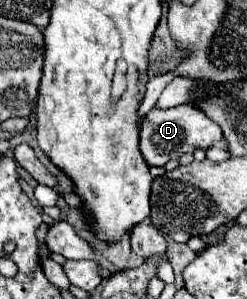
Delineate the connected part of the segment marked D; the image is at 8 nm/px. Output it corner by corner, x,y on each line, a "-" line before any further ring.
176,105
170,109
152,107
140,123
140,151
148,165
162,167
170,159
180,159
184,153
194,153
196,149
208,149
218,141
222,141
220,127
194,105

